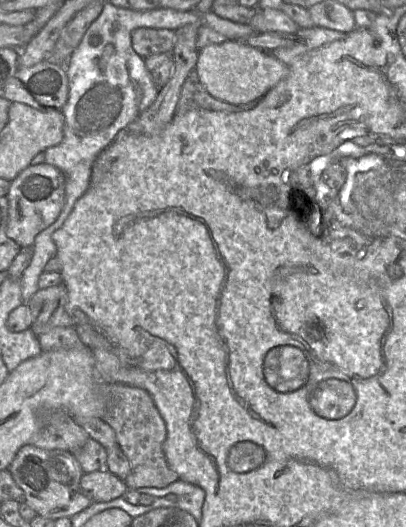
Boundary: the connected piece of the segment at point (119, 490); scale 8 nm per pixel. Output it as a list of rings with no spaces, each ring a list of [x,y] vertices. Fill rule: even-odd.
[[[107,469],[84,473],[80,486],[93,501],[109,501],[119,498],[128,488],[121,478]]]

